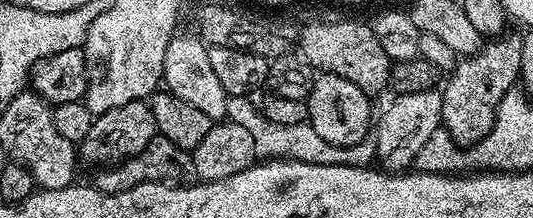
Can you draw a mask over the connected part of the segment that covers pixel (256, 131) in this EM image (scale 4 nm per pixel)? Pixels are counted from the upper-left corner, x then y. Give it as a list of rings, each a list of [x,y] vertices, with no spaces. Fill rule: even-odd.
[[[230,97],[227,104],[228,121],[240,124],[247,128],[247,133],[255,140],[255,152],[258,159],[290,158],[307,164],[331,164],[332,166],[369,166],[377,157],[376,141],[366,140],[350,146],[333,146],[328,140],[323,140],[319,132],[310,126],[308,122],[299,124],[275,124],[267,120],[267,116],[261,114],[256,105],[253,106],[248,97]]]

